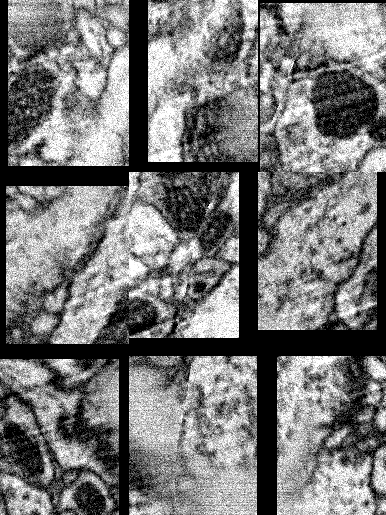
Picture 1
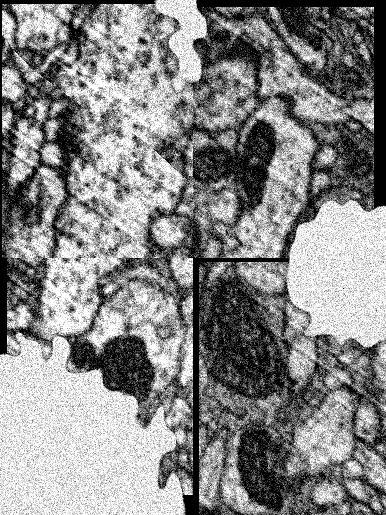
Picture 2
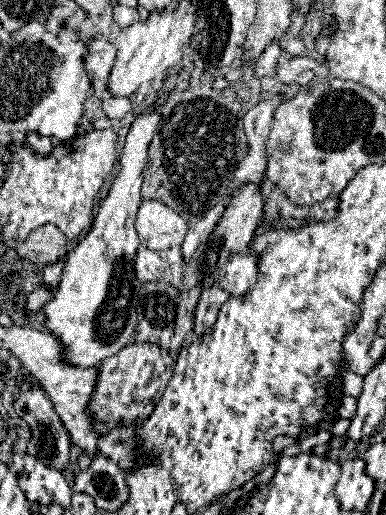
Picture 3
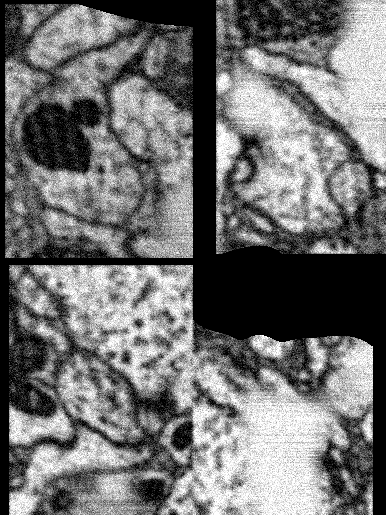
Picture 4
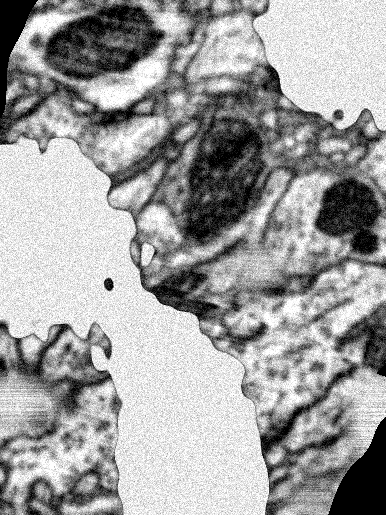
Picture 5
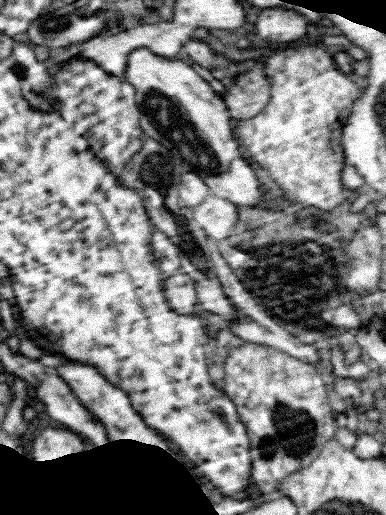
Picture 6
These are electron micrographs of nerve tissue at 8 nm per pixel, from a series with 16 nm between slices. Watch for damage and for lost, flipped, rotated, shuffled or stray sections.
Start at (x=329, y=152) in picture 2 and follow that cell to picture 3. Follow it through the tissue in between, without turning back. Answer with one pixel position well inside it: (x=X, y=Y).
(x=43, y=295)

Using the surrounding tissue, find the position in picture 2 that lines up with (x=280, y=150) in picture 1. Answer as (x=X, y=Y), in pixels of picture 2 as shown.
(x=178, y=313)

